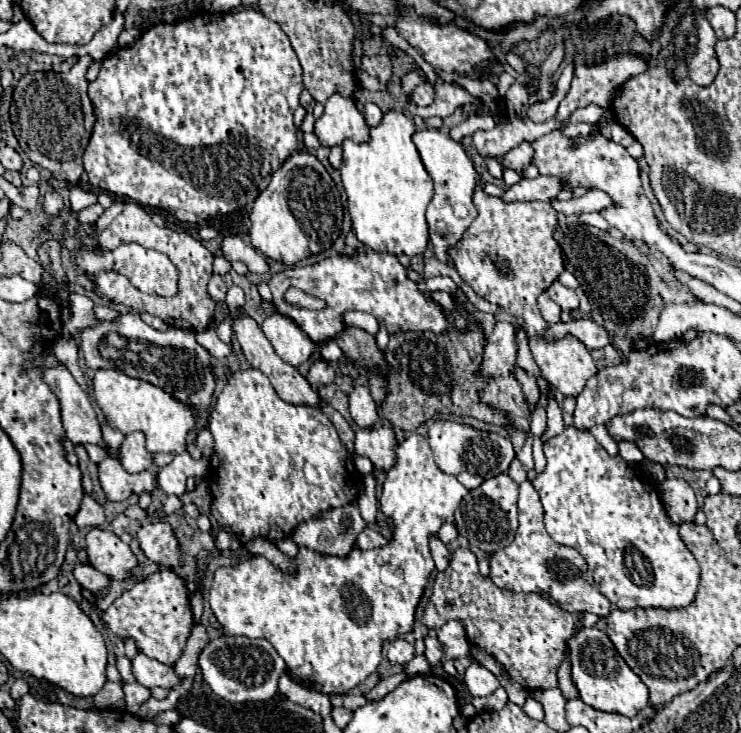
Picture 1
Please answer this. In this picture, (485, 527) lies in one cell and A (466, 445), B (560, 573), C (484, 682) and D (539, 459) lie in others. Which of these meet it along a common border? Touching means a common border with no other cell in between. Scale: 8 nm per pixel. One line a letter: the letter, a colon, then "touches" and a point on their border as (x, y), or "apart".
A: touches (488, 478)
B: touches (517, 526)
C: apart
D: apart

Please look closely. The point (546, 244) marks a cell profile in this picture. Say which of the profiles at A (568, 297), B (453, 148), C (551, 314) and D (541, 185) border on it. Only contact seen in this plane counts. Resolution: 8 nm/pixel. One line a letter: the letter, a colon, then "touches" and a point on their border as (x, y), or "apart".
A: touches (551, 285)
B: touches (467, 226)
C: touches (539, 308)
D: touches (524, 201)

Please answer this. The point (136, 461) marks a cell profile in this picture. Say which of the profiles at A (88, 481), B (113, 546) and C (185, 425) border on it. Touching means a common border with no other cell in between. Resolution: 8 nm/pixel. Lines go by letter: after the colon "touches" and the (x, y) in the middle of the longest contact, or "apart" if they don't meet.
A: apart
B: apart
C: touches (145, 439)

